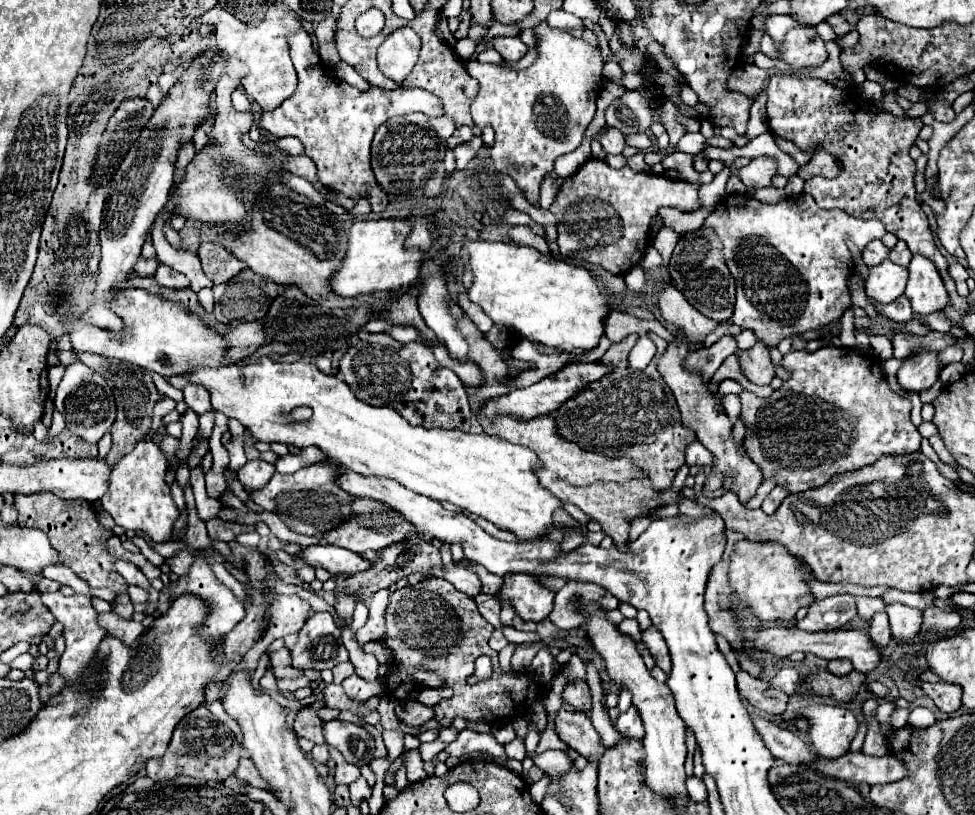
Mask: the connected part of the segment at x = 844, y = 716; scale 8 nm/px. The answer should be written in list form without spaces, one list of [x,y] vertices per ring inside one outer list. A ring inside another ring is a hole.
[[[811,702],[807,708],[799,712],[801,718],[807,718],[811,724],[809,738],[813,748],[823,758],[839,758],[849,748],[855,732],[857,718],[851,710],[841,706],[827,706],[819,702]]]

